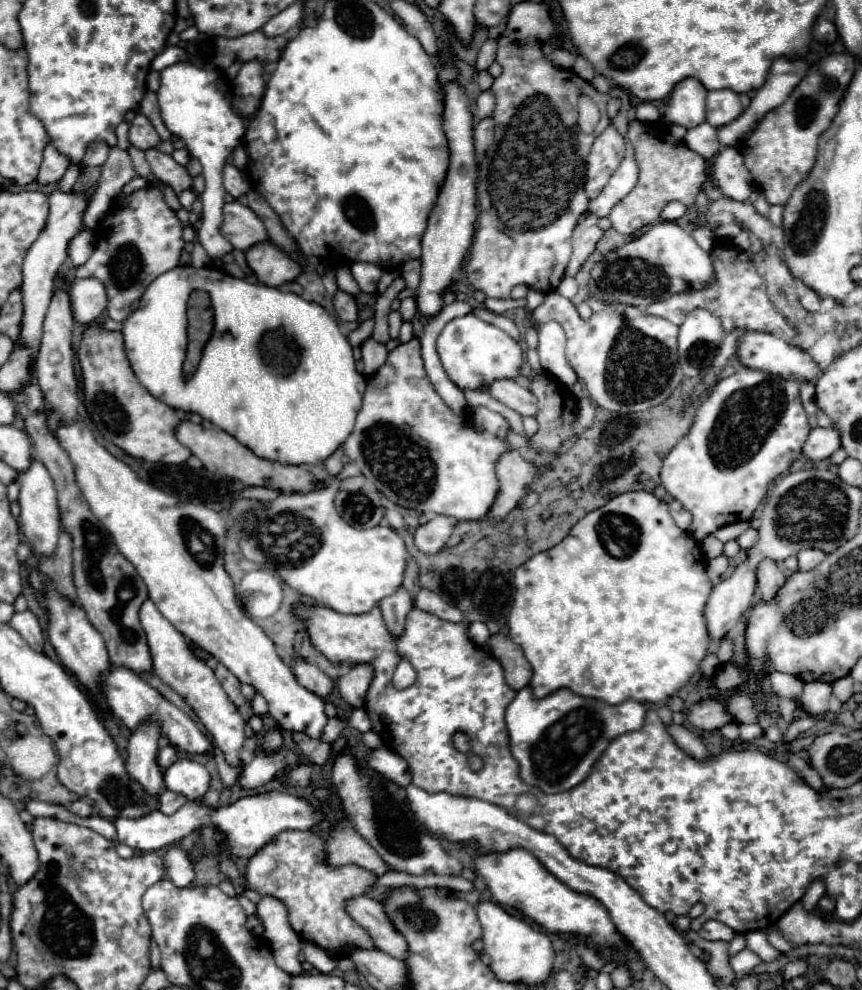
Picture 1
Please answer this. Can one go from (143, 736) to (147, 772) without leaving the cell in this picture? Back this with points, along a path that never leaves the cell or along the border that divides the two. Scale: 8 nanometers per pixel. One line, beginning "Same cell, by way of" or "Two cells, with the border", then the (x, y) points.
Same cell, by way of (144, 755)

